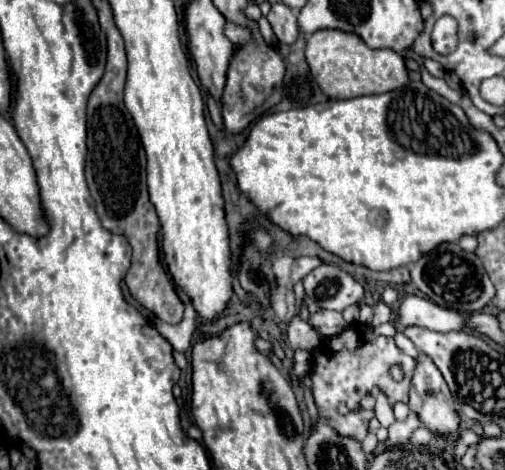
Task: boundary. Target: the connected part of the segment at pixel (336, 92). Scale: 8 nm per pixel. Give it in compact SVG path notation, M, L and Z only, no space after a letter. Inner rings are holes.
M336 29L316 31L306 43L306 61L312 79L328 99L352 99L360 95L388 93L408 83L404 57L390 49L370 49L354 33Z

